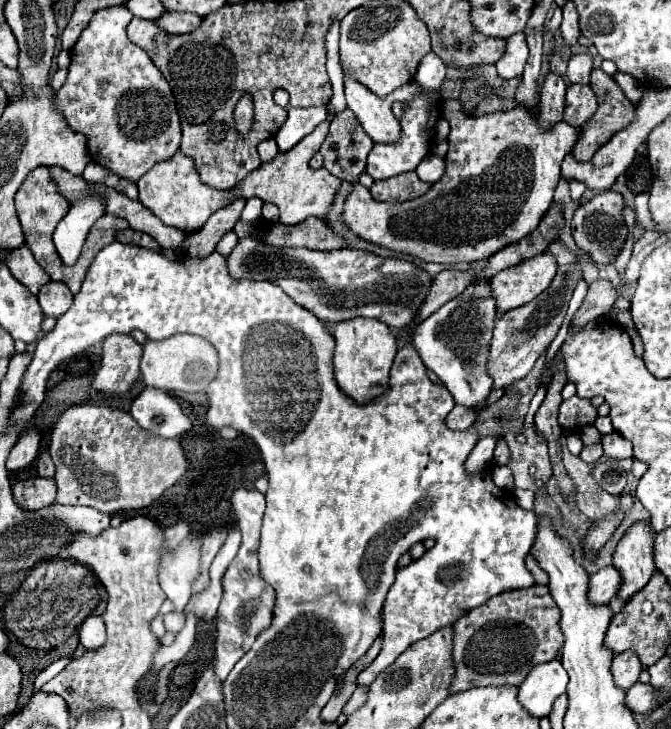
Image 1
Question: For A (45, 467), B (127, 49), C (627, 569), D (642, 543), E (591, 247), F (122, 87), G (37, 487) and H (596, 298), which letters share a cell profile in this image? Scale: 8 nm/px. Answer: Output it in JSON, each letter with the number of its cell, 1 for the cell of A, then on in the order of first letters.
{"A":1,"B":2,"C":3,"D":3,"E":4,"F":2,"G":5,"H":6}

